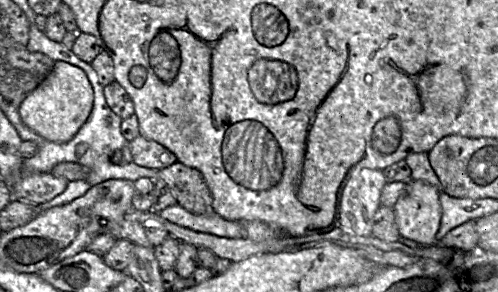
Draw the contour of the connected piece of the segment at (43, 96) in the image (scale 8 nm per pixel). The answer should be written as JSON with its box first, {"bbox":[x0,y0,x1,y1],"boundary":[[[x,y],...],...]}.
{"bbox":[18,61,94,143],"boundary":[[[55,61],[49,75],[24,99],[18,108],[23,123],[42,138],[58,143],[71,140],[88,120],[94,104],[94,90],[79,67]]]}

